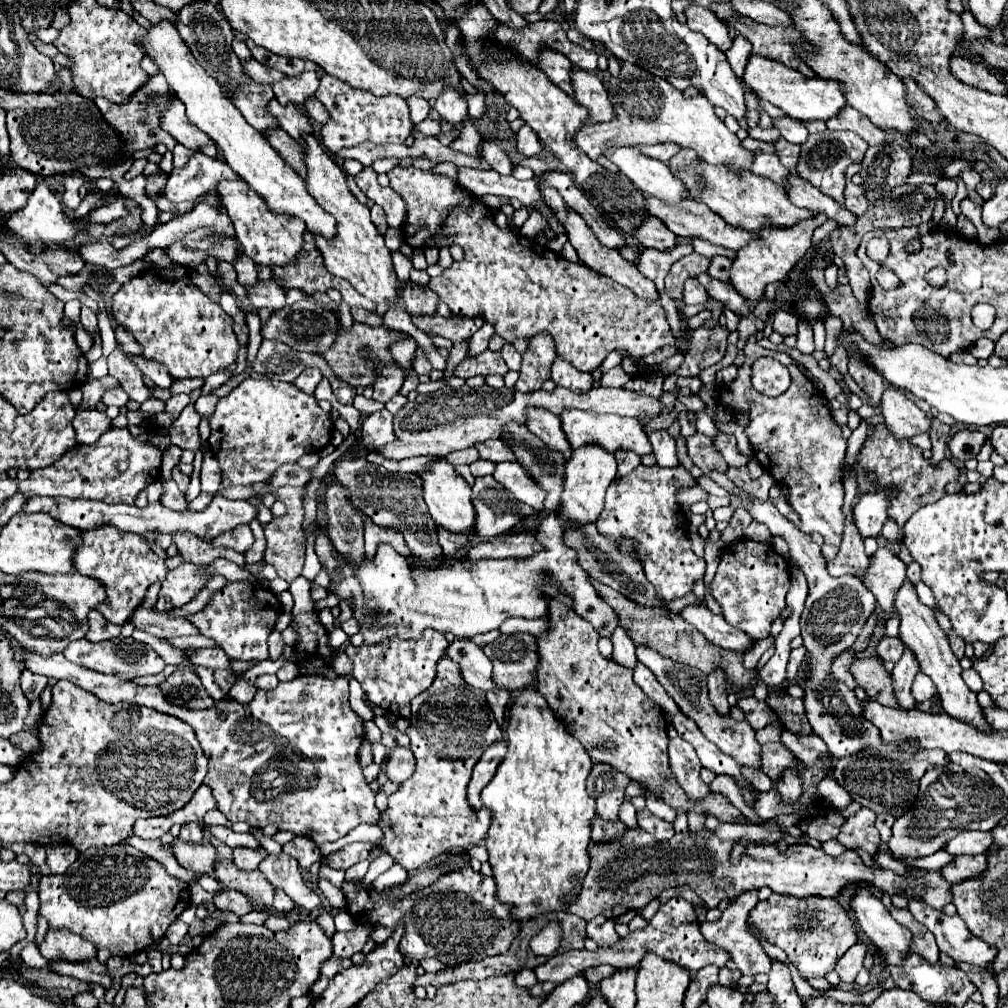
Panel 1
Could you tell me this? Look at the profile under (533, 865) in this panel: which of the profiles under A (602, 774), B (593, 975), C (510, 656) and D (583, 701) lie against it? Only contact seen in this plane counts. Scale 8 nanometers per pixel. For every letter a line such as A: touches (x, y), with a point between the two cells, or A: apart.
A: touches (589, 792)
B: apart
C: touches (522, 689)
D: touches (564, 724)

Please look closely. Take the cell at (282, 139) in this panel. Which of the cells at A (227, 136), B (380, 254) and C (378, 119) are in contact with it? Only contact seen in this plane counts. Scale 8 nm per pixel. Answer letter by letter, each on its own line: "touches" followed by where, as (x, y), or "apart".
A: touches (281, 157)
B: touches (304, 162)
C: apart

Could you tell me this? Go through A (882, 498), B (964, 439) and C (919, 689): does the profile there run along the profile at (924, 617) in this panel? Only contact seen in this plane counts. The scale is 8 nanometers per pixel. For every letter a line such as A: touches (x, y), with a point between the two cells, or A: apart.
A: apart
B: apart
C: touches (930, 680)

